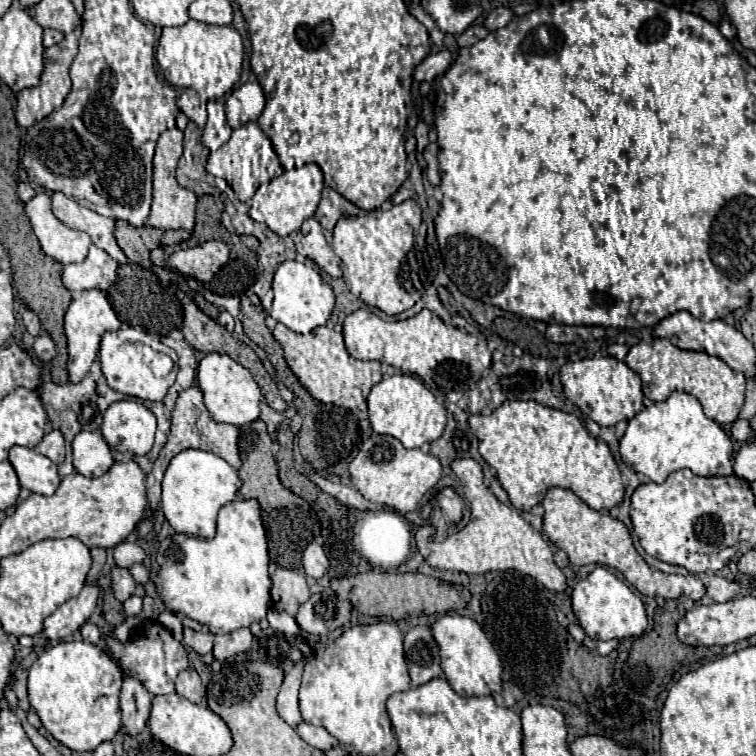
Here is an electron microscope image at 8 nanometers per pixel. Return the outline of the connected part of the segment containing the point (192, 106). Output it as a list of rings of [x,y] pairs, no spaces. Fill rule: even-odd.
[[[190,19],[182,27],[164,27],[156,49],[156,61],[164,79],[174,87],[184,87],[182,95],[176,101],[180,111],[198,127],[206,125],[206,105],[198,99],[198,95],[206,99],[220,99],[222,95],[226,95],[240,79],[242,57],[242,37],[234,27],[216,27],[198,23],[194,19]]]

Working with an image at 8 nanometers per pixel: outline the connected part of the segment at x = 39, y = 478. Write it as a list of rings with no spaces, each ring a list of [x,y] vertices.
[[[12,447],[10,463],[18,473],[20,485],[38,495],[52,495],[60,485],[60,475],[56,465],[30,447]]]

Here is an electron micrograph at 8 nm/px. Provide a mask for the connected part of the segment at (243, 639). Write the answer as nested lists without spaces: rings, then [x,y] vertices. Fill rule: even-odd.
[[[238,629],[238,631],[232,631],[228,635],[216,635],[214,637],[214,659],[222,661],[222,659],[228,659],[232,655],[238,655],[238,653],[244,653],[252,647],[254,643],[254,635],[250,629]]]

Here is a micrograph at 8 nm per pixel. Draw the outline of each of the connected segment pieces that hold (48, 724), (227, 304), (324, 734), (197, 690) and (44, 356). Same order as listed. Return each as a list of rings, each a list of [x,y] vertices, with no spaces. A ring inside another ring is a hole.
[[[60,641],[48,647],[28,671],[30,707],[54,739],[72,751],[94,751],[98,743],[112,741],[122,727],[120,665],[102,645],[86,641]]]
[[[204,285],[200,287],[200,293],[202,293],[208,301],[212,301],[218,309],[226,309],[226,311],[232,313],[234,317],[240,313],[240,297],[218,297],[218,295],[208,293],[208,291],[204,289]]]
[[[300,723],[296,727],[296,731],[308,745],[312,745],[316,749],[328,751],[328,749],[338,747],[338,739],[332,737],[324,727],[316,727],[316,725],[310,725],[310,723]]]
[[[192,667],[178,673],[176,679],[176,693],[186,697],[192,703],[200,703],[206,695],[206,687],[200,681],[200,676]]]
[[[44,333],[44,335],[38,335],[36,337],[36,343],[34,343],[34,355],[40,355],[42,361],[50,361],[54,357],[54,341]]]

